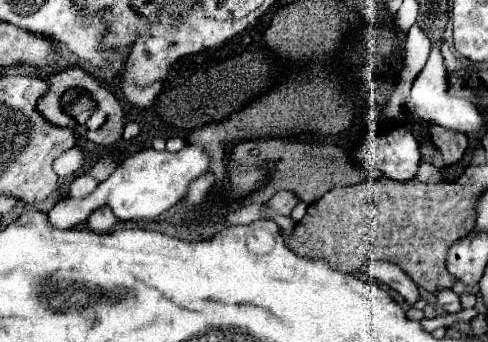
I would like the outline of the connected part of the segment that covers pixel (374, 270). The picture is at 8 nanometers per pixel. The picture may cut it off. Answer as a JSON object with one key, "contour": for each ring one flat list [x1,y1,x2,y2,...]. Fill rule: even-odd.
{"contour":[[372,260,364,266,364,272,368,276,388,284,392,290,400,292,410,306,414,306,420,300,420,292,416,288,416,284,398,266,390,264,390,262,382,262,382,260]]}

